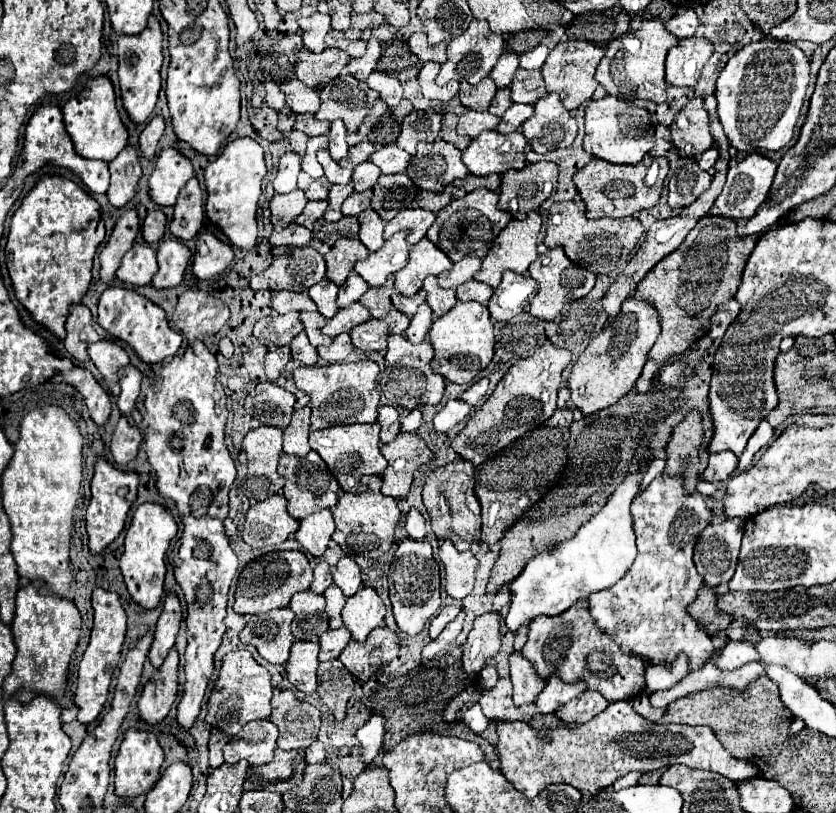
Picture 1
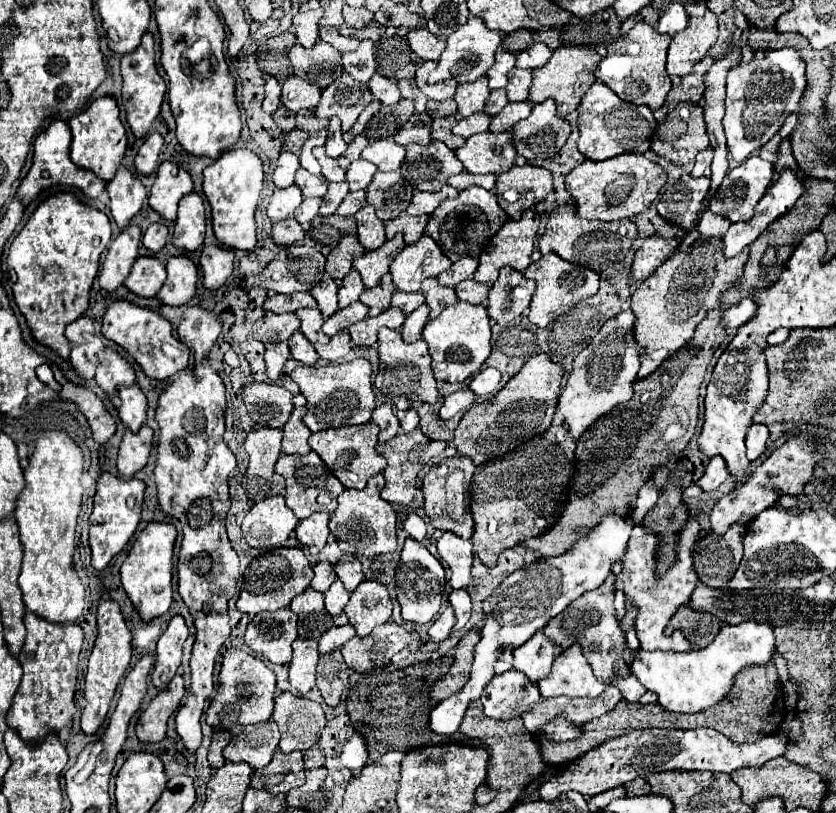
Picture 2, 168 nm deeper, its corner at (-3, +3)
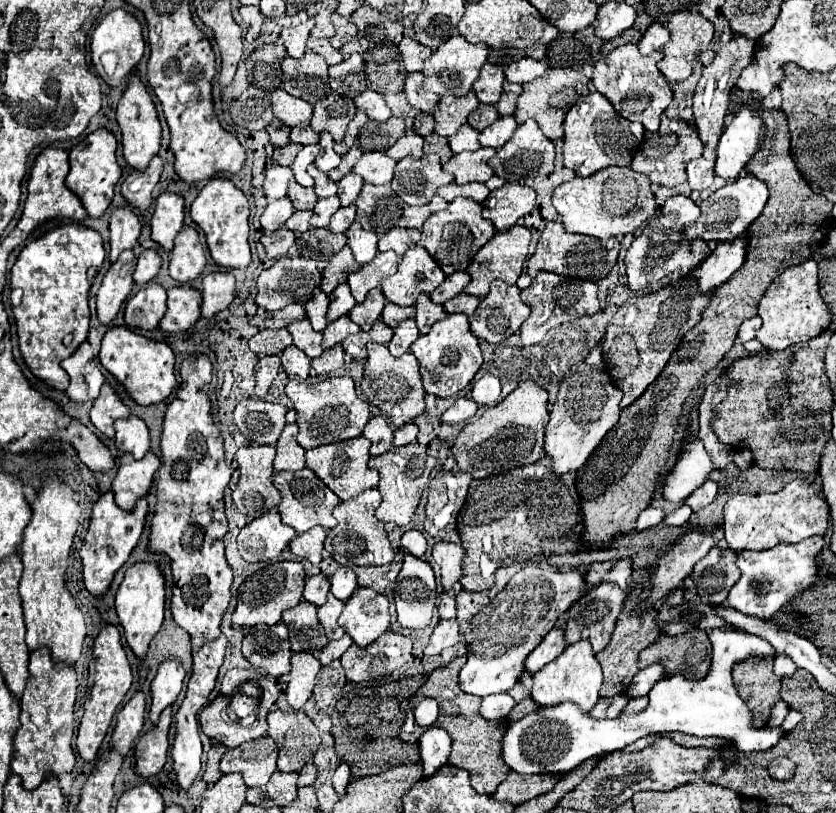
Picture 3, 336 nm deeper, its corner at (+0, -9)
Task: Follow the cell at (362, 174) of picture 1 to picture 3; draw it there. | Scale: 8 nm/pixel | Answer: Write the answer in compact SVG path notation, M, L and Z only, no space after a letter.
M356 173L344 175L344 177L338 181L338 197L340 197L340 205L346 207L346 205L354 203L356 197L358 197L358 193L360 193L360 189L362 189L362 185L364 185L364 179L362 179L360 175L356 175Z

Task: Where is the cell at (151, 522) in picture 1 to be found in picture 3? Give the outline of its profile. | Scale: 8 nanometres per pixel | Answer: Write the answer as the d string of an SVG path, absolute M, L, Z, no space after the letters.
M136 563L126 571L116 593L116 611L120 625L124 627L126 643L138 659L144 659L152 637L160 631L164 621L164 577L156 563Z

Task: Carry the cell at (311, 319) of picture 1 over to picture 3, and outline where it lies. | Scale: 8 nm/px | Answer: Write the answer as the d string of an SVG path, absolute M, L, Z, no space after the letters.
M302 319L302 321L294 321L288 325L288 331L294 339L294 345L298 349L302 349L308 357L320 357L322 355L322 333L316 333L312 327L310 327L310 321L308 319Z

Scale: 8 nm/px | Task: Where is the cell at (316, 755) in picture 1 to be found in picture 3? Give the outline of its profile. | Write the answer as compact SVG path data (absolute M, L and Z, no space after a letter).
M306 763L302 769L300 769L300 777L298 777L298 787L308 787L308 785L314 785L316 781L316 765L314 763Z

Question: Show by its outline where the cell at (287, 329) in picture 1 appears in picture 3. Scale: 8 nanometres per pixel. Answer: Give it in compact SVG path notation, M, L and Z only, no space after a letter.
M262 329L250 339L250 349L256 355L280 355L288 345L292 345L292 335L286 329Z

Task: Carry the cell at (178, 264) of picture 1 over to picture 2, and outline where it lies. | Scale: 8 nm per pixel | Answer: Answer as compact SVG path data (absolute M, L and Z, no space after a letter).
M171 255L167 261L167 281L157 299L167 305L183 305L195 295L197 267L187 255Z

